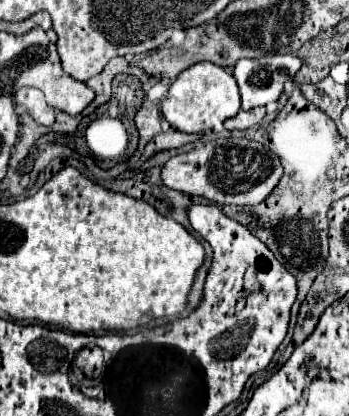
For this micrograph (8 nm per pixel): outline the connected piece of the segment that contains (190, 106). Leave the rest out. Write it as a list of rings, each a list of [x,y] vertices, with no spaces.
[[[201,62],[181,72],[181,76],[177,76],[177,80],[171,84],[169,98],[161,102],[163,118],[175,130],[181,130],[187,134],[207,132],[215,124],[221,124],[227,118],[237,116],[239,110],[241,110],[241,100],[239,100],[239,88],[235,78],[225,68],[213,62]]]

